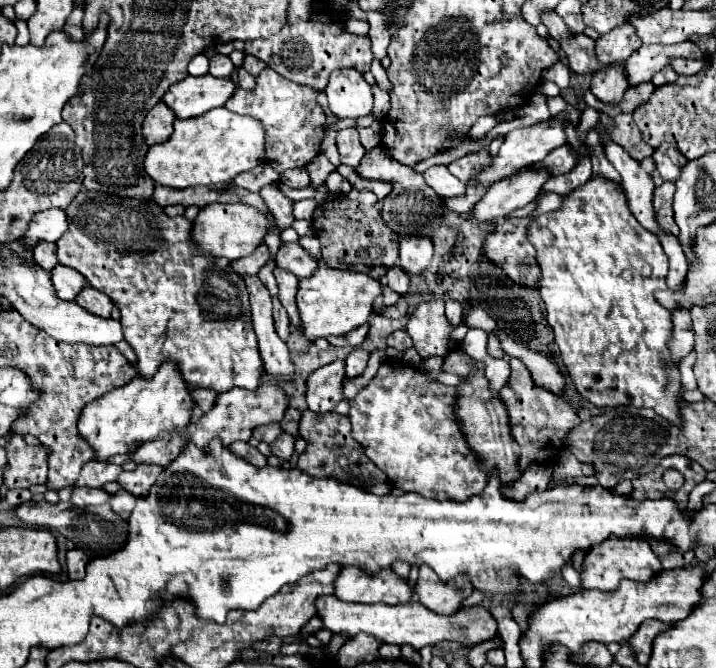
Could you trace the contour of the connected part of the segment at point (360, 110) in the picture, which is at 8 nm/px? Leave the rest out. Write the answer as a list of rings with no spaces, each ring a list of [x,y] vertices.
[[[354,68],[334,70],[324,92],[330,112],[338,118],[360,118],[372,112],[372,88]]]

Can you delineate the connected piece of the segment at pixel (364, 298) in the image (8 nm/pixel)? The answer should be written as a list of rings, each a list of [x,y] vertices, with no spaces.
[[[320,266],[314,276],[300,280],[296,304],[300,312],[300,326],[302,334],[314,342],[316,338],[328,336],[342,336],[360,324],[366,324],[368,316],[372,314],[374,298],[382,294],[380,282],[362,274],[362,272],[342,272],[328,266]]]

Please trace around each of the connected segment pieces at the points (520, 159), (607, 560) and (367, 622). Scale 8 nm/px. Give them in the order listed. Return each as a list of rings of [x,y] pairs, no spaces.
[[[560,112],[550,122],[542,122],[542,124],[534,124],[534,126],[528,126],[528,128],[518,128],[518,130],[508,132],[506,138],[504,138],[504,142],[502,142],[502,146],[500,146],[500,150],[498,150],[498,154],[490,156],[490,164],[470,184],[494,184],[494,182],[498,182],[498,180],[514,174],[522,166],[540,162],[554,148],[566,144],[566,134],[564,134],[564,126],[562,126],[564,118],[566,118],[566,112]]]
[[[608,536],[602,544],[594,544],[594,548],[590,548],[584,556],[584,564],[582,564],[582,588],[586,590],[608,590],[612,592],[614,588],[618,588],[618,582],[622,578],[630,578],[636,582],[646,582],[650,580],[654,574],[658,574],[662,570],[662,564],[658,560],[658,556],[654,556],[650,544],[640,538],[616,538],[616,536]]]
[[[322,596],[316,600],[318,616],[322,618],[324,626],[330,632],[348,632],[350,636],[356,636],[358,632],[368,632],[386,644],[410,644],[416,650],[424,646],[434,646],[442,640],[460,642],[460,644],[480,644],[484,640],[492,640],[498,634],[498,624],[494,616],[484,606],[462,606],[460,612],[454,612],[450,616],[438,616],[436,612],[430,612],[420,602],[408,602],[398,606],[386,606],[386,604],[346,604],[344,600],[338,600],[336,596]]]

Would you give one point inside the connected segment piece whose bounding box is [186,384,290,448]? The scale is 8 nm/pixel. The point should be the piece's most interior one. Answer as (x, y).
(237, 412)

